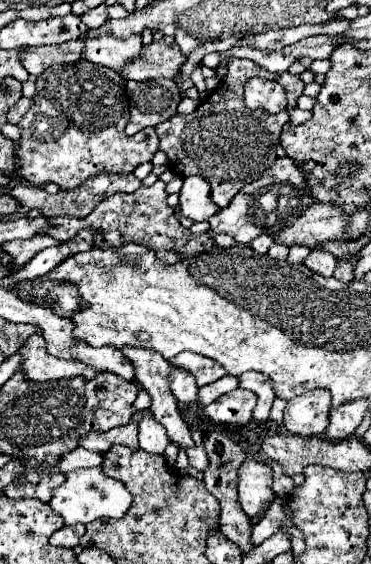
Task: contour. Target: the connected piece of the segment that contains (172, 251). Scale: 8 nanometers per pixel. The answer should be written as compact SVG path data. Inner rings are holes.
M157 180L153 186L141 186L137 192L115 194L103 200L87 218L57 216L57 218L51 218L49 222L51 222L49 234L55 240L63 240L63 232L77 234L79 228L93 228L97 232L95 236L97 248L117 248L127 242L135 242L135 244L161 250L161 260L165 262L179 262L185 258L193 258L195 254L201 254L201 252L211 252L215 244L209 234L195 236L181 226L179 218L175 216L175 210L167 204L167 192L161 180Z

